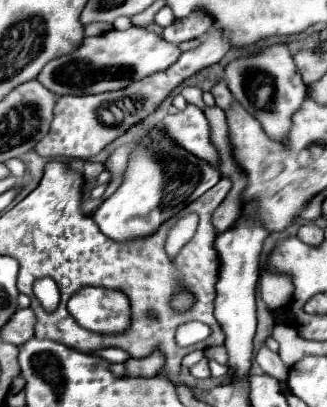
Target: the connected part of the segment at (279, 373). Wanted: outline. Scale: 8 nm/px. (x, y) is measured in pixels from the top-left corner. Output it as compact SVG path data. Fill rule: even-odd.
M262 347L260 353L258 353L258 365L262 367L264 373L280 379L280 381L286 381L286 375L288 375L288 369L282 367L280 359L276 353L272 353L268 347Z

